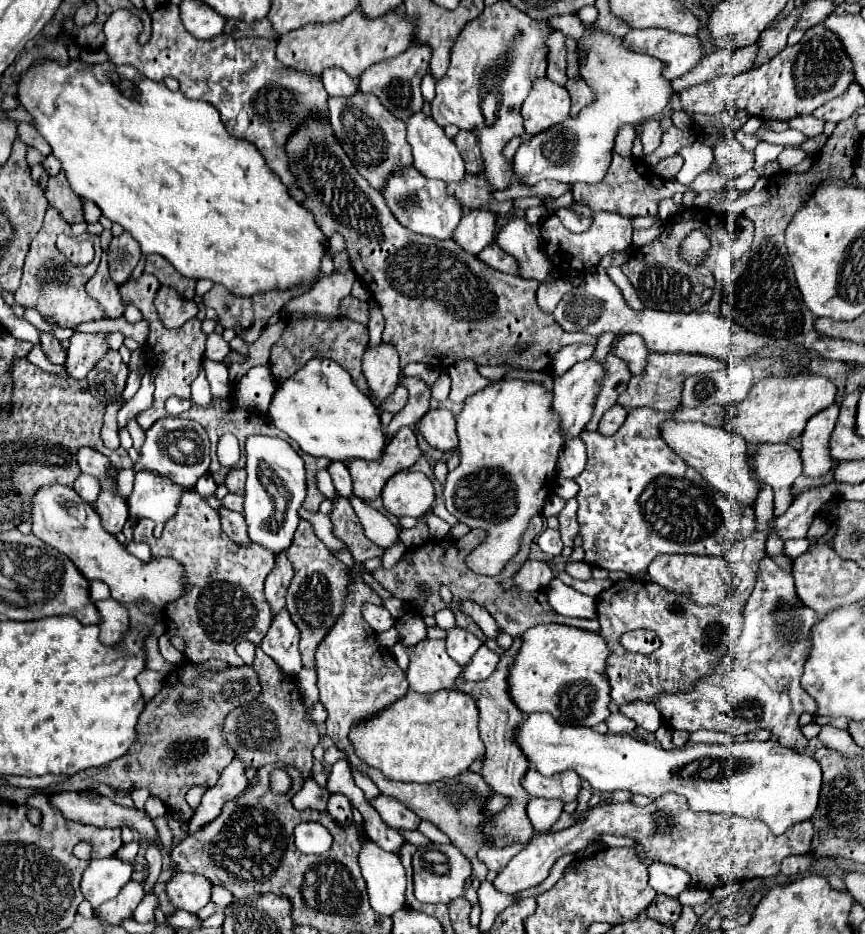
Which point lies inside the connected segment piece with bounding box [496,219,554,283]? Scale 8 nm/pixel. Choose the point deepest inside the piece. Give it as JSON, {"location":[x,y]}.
{"location":[522,240]}

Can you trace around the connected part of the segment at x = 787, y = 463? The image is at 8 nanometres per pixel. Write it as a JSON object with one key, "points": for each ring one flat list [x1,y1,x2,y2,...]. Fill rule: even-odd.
{"points":[[758,443,752,457,760,481,774,489,774,515,784,513,792,503,790,485,802,473,798,451,790,443]]}

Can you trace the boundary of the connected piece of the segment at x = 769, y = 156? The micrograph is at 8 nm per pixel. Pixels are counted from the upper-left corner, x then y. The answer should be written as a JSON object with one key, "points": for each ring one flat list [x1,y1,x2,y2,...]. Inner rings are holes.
{"points":[[760,143,754,151,758,151,756,153,756,163,754,163,754,167,762,167,764,163,768,163,768,161,772,161,772,159,776,159,782,151,784,151,784,145,772,145,772,143]]}

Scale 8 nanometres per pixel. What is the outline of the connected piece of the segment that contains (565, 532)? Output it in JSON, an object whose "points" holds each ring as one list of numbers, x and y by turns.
{"points":[[568,499,568,501,566,501,566,507,558,513,562,543,568,545,568,547,574,545,574,537,578,535,578,519,576,519,576,511,578,511,578,501,576,501,576,499]]}

